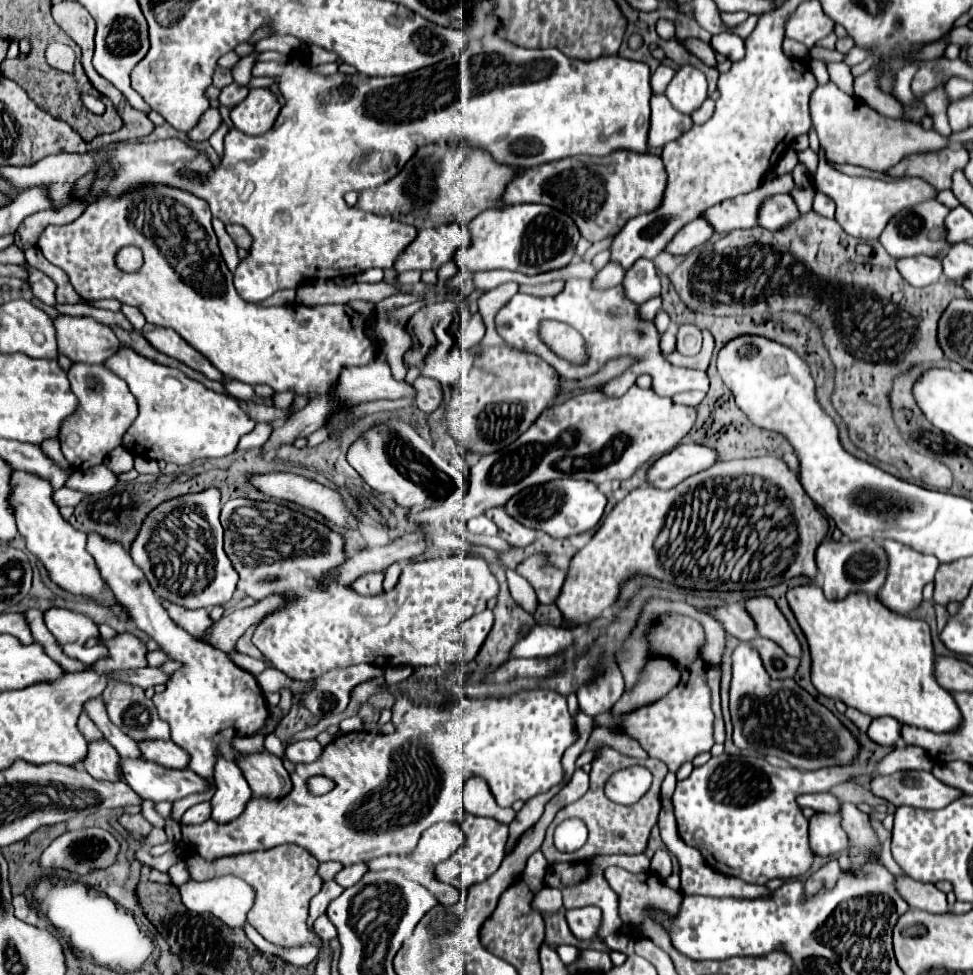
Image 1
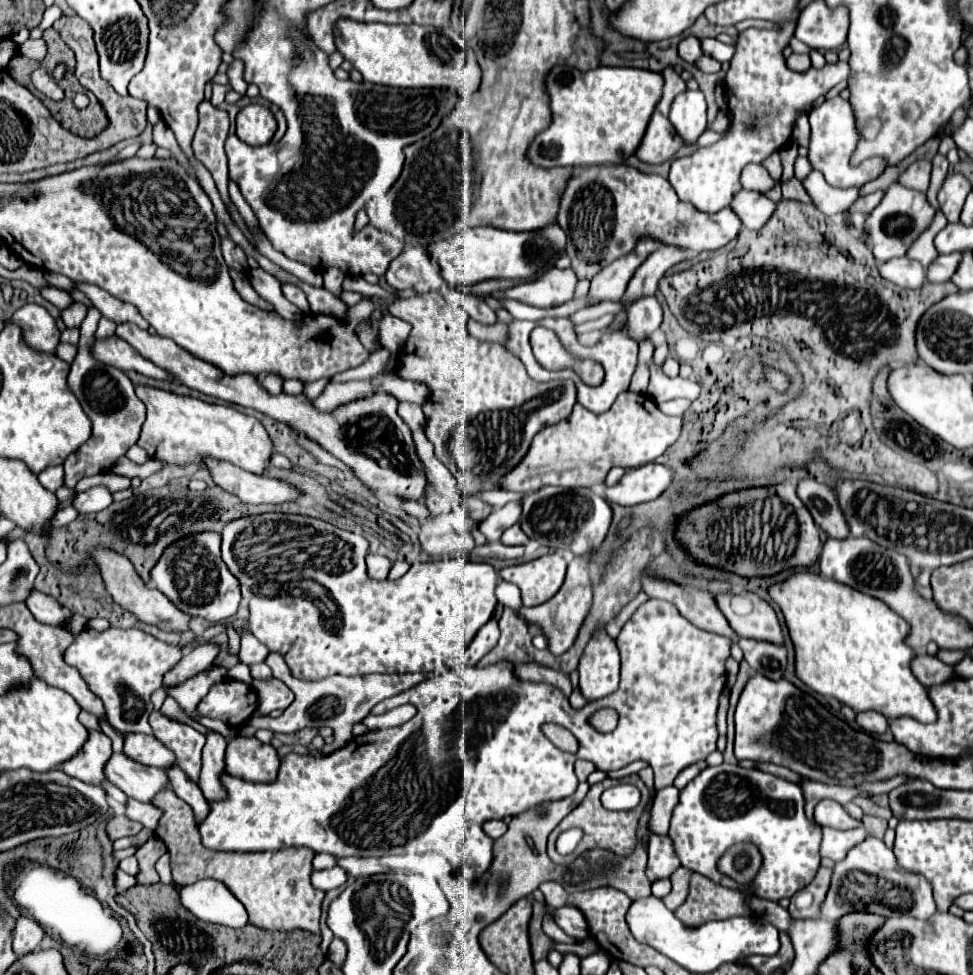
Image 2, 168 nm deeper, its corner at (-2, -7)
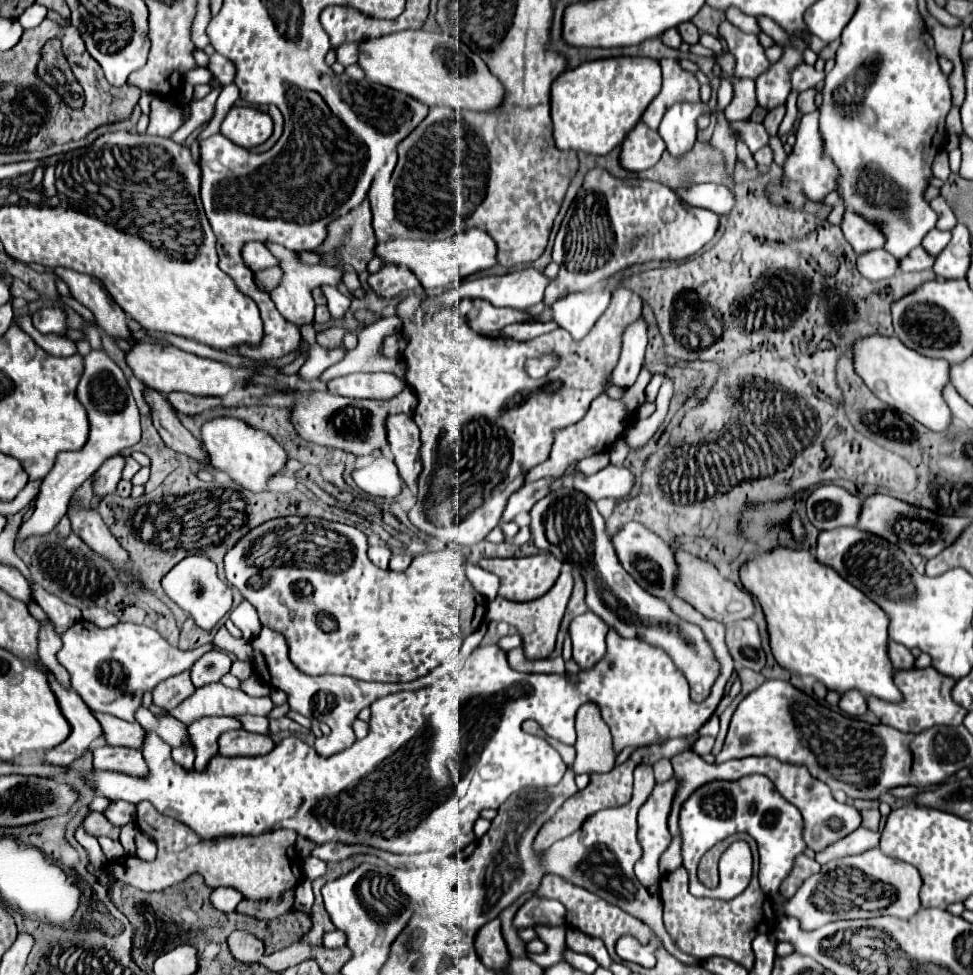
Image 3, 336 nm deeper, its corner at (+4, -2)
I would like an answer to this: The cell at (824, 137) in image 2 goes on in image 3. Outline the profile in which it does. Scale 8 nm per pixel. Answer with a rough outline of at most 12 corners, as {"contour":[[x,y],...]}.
{"contour":[[819,112],[803,114],[781,184],[809,200],[835,190],[837,168],[823,154]]}

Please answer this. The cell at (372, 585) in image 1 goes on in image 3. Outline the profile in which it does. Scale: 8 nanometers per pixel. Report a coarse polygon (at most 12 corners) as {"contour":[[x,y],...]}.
{"contour":[[371,546],[369,558],[379,568],[387,568],[391,550]]}

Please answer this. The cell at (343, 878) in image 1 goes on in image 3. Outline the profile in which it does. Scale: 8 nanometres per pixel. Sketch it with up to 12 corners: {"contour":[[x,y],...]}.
{"contour":[[309,856],[303,860],[305,878],[327,874],[327,862]]}

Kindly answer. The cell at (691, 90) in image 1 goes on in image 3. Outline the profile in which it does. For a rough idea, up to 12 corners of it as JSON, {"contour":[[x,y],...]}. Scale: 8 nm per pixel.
{"contour":[[675,104],[659,126],[667,152],[681,158],[697,140],[705,104]]}

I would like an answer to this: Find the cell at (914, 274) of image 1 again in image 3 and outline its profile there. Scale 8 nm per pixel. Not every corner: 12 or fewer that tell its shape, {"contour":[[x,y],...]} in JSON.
{"contour":[[883,248],[857,256],[857,270],[869,280],[899,272],[899,260]]}

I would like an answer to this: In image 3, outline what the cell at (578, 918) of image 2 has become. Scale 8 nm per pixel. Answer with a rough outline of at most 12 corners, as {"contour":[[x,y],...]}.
{"contour":[[529,898],[515,914],[515,928],[565,924],[557,900]]}

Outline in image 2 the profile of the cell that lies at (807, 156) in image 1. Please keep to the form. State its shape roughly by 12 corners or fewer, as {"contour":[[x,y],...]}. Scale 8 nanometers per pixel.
{"contour":[[821,171],[803,181],[815,207],[827,217],[843,213],[859,187],[835,189]]}

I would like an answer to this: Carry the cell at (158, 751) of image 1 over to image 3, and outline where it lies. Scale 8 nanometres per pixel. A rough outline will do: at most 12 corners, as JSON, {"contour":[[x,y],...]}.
{"contour":[[95,714],[109,746],[141,748],[143,728]]}

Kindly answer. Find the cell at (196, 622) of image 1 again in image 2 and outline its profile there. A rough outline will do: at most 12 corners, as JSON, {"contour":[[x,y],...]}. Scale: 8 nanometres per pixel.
{"contour":[[97,549],[115,603],[163,631],[189,631],[191,617],[137,577],[127,557]]}

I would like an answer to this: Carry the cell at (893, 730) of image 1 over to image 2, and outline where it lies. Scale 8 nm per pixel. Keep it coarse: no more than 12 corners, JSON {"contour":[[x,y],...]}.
{"contour":[[875,711],[859,713],[857,723],[863,731],[881,735],[889,721]]}

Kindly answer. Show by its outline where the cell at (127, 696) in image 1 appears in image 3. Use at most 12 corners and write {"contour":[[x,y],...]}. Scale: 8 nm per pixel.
{"contour":[[77,620],[57,660],[93,712],[135,720],[145,690],[215,647]]}

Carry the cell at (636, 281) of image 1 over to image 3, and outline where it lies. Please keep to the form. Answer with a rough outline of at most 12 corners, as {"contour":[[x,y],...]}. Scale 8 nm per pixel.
{"contour":[[635,320],[623,334],[623,352],[611,386],[629,388],[643,366],[647,324]]}

